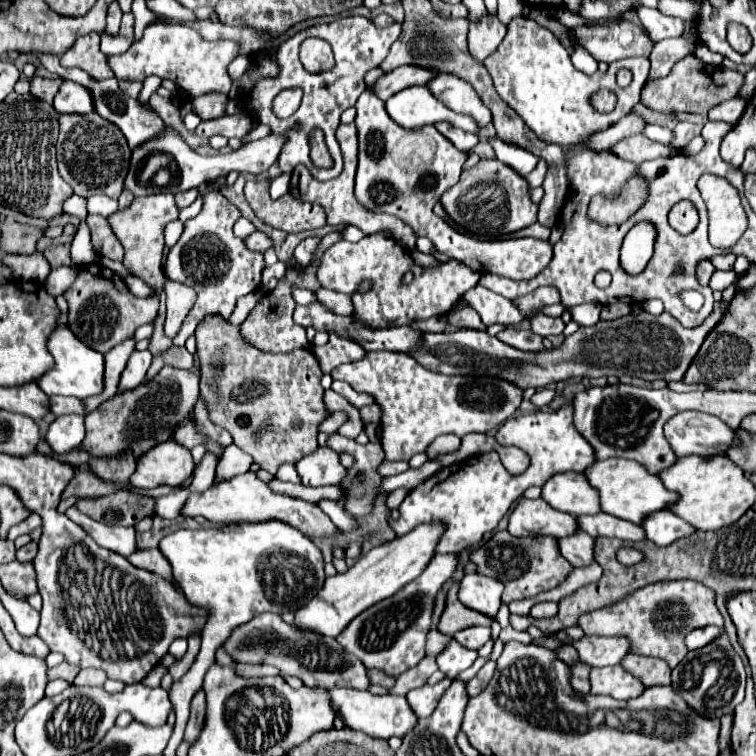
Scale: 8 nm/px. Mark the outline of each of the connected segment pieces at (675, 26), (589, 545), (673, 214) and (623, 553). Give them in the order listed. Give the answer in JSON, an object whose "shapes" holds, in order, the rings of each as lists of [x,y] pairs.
{"shapes":[[[[646,6],[636,8],[636,12],[638,12],[638,18],[640,18],[642,26],[646,28],[648,36],[654,42],[660,42],[664,38],[676,38],[676,36],[682,36],[682,32],[684,32],[684,22],[680,18],[664,16],[658,10],[646,8]]],[[[576,532],[572,536],[560,538],[558,548],[572,566],[588,566],[594,562],[594,538],[586,532]]],[[[678,202],[670,210],[670,226],[680,234],[690,234],[698,226],[698,212],[692,210],[692,202]]],[[[620,548],[618,554],[616,554],[616,558],[618,558],[618,562],[622,562],[624,566],[632,566],[632,564],[642,562],[644,554],[642,554],[640,550],[636,550],[636,548]]]]}

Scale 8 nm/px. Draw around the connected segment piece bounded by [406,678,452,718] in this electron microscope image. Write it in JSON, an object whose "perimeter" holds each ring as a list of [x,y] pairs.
{"perimeter":[[[444,678],[440,684],[436,686],[424,686],[424,688],[418,688],[418,690],[412,690],[408,692],[408,704],[410,708],[414,710],[416,718],[426,718],[434,712],[440,696],[446,692],[446,688],[450,686],[452,682],[448,678]]]}

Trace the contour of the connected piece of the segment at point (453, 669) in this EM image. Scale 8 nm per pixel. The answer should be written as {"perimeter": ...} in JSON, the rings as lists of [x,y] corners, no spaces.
{"perimeter":[[[450,642],[446,646],[446,650],[436,658],[438,662],[438,668],[450,678],[454,680],[462,670],[466,670],[474,660],[476,660],[476,652],[474,650],[468,650],[464,646],[460,646],[458,642]]]}

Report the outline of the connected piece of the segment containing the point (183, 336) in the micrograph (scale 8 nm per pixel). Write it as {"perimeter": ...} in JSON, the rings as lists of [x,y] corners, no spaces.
{"perimeter":[[[208,192],[204,198],[202,212],[196,218],[184,222],[184,232],[180,240],[170,248],[164,262],[164,276],[194,288],[198,294],[192,312],[186,316],[182,324],[182,330],[172,340],[174,346],[184,346],[186,340],[194,334],[196,324],[206,314],[214,312],[220,314],[222,318],[228,318],[240,296],[246,296],[256,288],[260,288],[262,270],[266,268],[264,254],[250,252],[244,246],[244,240],[234,236],[232,226],[238,218],[240,218],[238,208],[232,206],[220,192]]]}

